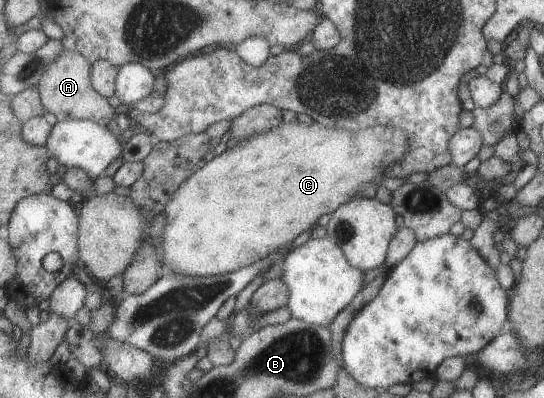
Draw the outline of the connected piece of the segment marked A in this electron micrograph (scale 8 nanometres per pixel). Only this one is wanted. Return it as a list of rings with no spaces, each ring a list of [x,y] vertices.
[[[61,50],[59,58],[45,66],[36,86],[44,110],[53,114],[57,121],[85,119],[107,126],[113,116],[114,108],[91,86],[90,62],[78,52]]]

